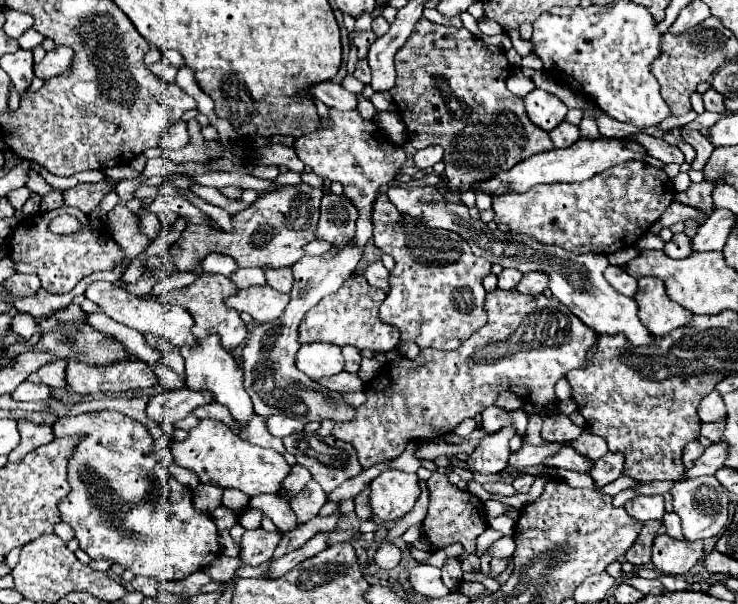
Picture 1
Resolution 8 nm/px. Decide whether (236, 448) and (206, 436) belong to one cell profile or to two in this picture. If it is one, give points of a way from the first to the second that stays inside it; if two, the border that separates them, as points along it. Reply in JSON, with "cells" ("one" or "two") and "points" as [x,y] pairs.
{"cells":"one","points":[[221,446]]}

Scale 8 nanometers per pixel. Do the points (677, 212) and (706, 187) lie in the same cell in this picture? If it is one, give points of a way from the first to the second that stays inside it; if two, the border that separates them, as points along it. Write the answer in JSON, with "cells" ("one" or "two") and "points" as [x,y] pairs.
{"cells":"two","points":[[675,201],[680,202],[685,206],[690,206],[692,209],[700,210],[700,213],[702,213],[703,215],[702,218]]}

